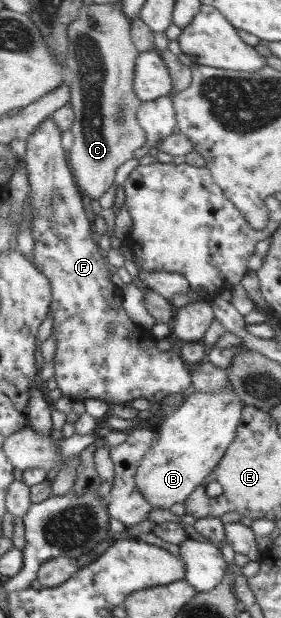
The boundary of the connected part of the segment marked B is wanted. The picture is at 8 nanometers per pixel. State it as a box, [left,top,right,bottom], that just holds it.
[134,384,242,510]

